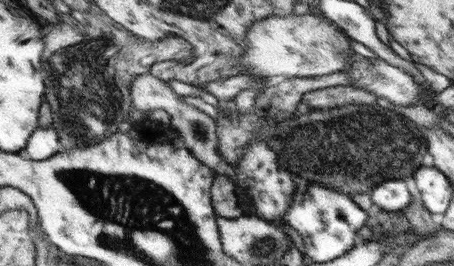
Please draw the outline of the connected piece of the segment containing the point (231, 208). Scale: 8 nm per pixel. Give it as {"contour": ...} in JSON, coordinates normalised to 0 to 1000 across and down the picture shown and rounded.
{"contour":[[[480,658],[480,673],[471,673],[467,763],[471,763],[471,786],[485,816],[520,823],[537,808],[537,759],[518,688],[498,658]]]}

